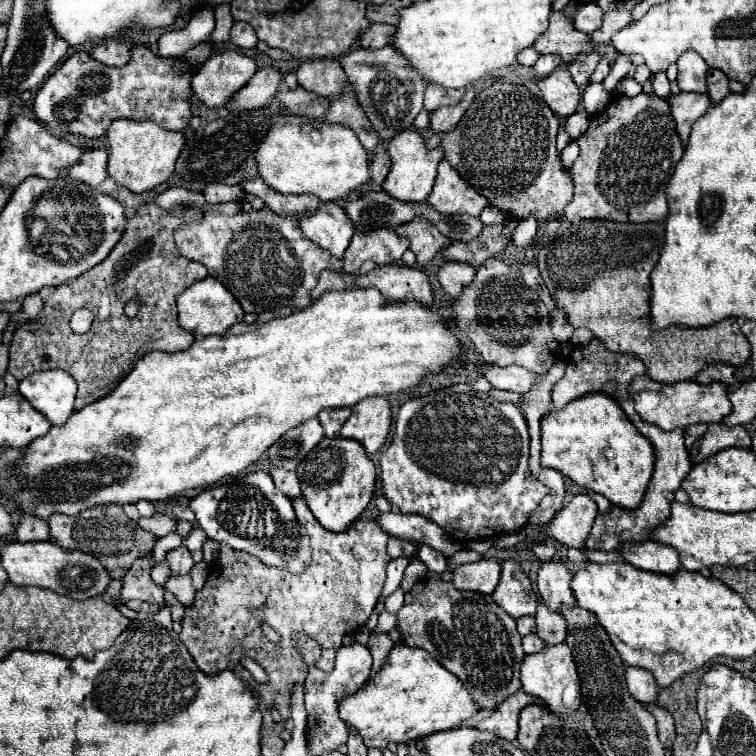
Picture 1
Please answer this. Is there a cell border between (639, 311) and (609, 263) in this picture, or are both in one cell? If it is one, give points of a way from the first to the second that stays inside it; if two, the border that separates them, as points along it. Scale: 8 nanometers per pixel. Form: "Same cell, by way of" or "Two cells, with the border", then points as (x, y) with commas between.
Same cell, by way of (624, 299), (619, 293)

